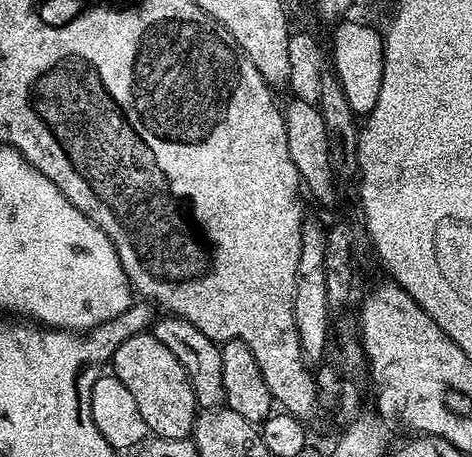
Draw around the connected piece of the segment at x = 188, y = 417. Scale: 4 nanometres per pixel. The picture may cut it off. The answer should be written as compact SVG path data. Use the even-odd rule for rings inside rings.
M147 331L135 334L111 354L109 365L113 367L114 377L133 395L142 418L155 437L178 441L190 438L197 416L193 387L189 383L189 375L185 375L185 367L177 363L173 351L169 351L165 343Z

